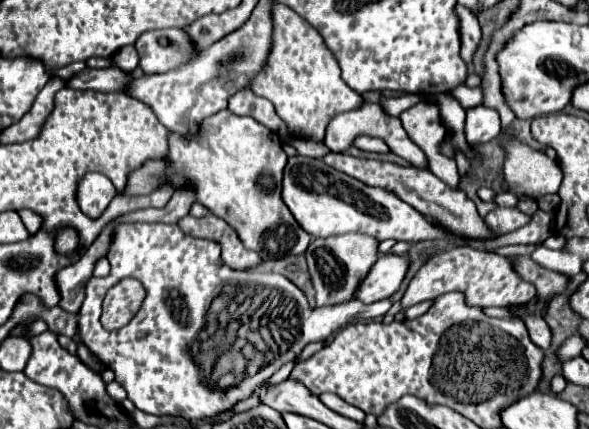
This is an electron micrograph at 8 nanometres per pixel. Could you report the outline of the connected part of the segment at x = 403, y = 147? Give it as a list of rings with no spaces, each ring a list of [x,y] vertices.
[[[365,102],[361,108],[357,110],[351,110],[351,112],[343,112],[343,114],[337,114],[329,126],[327,126],[327,136],[325,136],[325,144],[333,150],[333,152],[345,152],[353,140],[357,136],[377,136],[377,138],[383,138],[385,144],[389,146],[389,150],[401,158],[405,158],[411,166],[415,168],[427,168],[427,158],[425,158],[425,152],[415,144],[411,142],[411,138],[405,134],[402,123],[399,117],[389,116],[385,112],[385,108],[381,104],[369,104]]]

